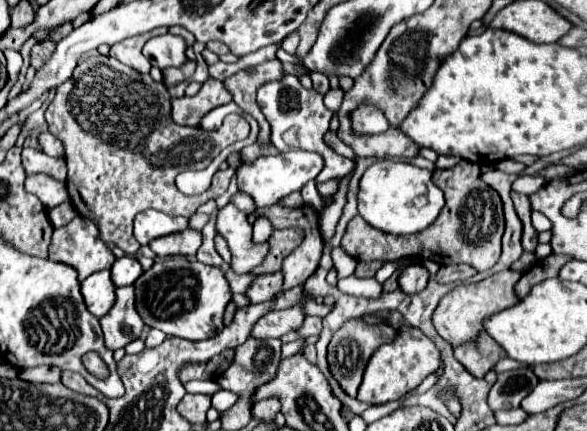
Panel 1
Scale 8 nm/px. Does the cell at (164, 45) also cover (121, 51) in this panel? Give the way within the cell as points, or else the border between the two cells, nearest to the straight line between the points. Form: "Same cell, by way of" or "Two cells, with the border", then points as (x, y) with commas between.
Two cells, with the border (151, 67), (150, 61), (144, 56), (144, 54), (142, 54), (144, 44), (154, 36), (164, 35), (168, 33)

